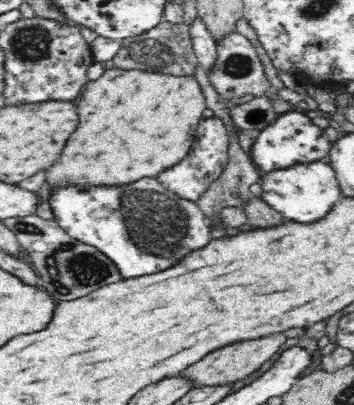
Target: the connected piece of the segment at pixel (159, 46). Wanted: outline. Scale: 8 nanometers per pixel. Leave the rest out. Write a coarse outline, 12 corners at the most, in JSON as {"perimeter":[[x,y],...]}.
{"perimeter":[[184,24],[121,40],[116,68],[198,76]]}

